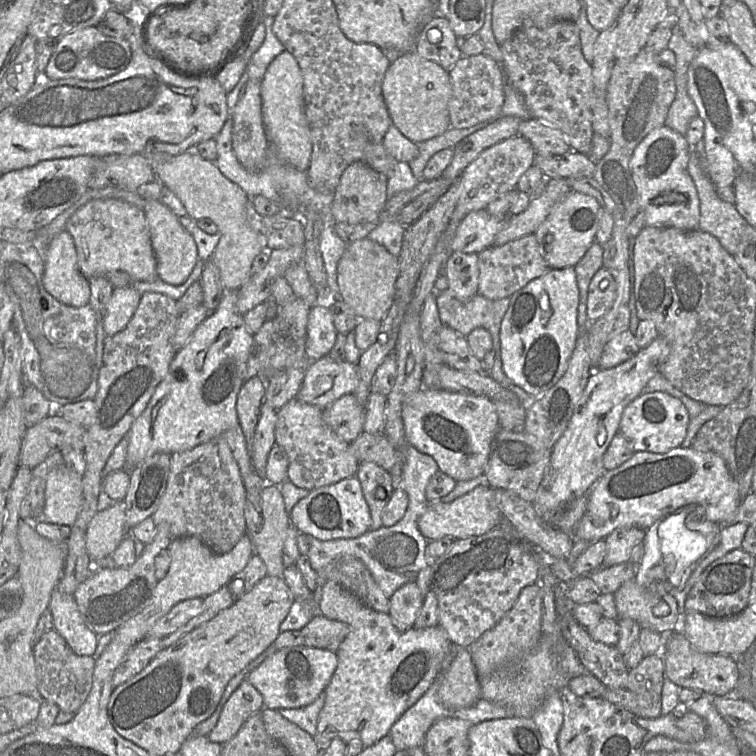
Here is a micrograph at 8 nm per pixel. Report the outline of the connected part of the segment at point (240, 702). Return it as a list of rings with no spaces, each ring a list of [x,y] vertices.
[[[244,679],[226,701],[215,727],[207,738],[219,744],[227,742],[251,715],[261,711],[263,707],[260,692]]]

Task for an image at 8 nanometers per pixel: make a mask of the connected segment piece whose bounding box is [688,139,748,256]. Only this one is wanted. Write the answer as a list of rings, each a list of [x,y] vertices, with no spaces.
[[[703,139],[695,146],[690,146],[690,158],[688,171],[695,184],[700,200],[700,220],[698,229],[713,235],[722,247],[731,255],[735,255],[741,242],[742,231],[747,221],[739,214],[735,205],[723,201],[716,193],[715,187],[702,168],[702,157],[704,157]]]

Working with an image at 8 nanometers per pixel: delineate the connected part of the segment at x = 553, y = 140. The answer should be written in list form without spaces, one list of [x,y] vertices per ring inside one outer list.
[[[539,119],[521,120],[518,135],[526,138],[532,144],[535,153],[544,157],[562,155],[572,150],[559,129]]]

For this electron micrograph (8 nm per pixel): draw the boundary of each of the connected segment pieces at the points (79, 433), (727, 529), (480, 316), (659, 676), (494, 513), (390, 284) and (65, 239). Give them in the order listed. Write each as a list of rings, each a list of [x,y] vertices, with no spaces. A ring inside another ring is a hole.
[[[58,415],[43,418],[27,428],[22,442],[20,467],[40,466],[53,450],[71,447],[84,452],[85,427]]]
[[[738,522],[722,527],[719,543],[691,571],[684,588],[680,591],[676,591],[673,595],[678,603],[680,614],[685,612],[685,601],[687,595],[704,569],[730,551],[741,548],[748,526],[749,525],[745,522]]]
[[[448,289],[446,291],[436,293],[437,310],[442,325],[450,327],[463,336],[467,336],[473,329],[479,327],[485,328],[489,331],[492,337],[493,350],[495,351],[494,364],[490,371],[490,376],[507,389],[512,382],[505,375],[503,370],[500,351],[500,330],[501,322],[509,306],[509,302],[510,298],[491,300],[479,294],[475,295],[467,301],[462,301],[454,296],[453,293]]]
[[[661,653],[644,656],[636,667],[629,669],[625,688],[636,700],[636,716],[657,718],[661,715],[664,679],[664,661]]]
[[[481,484],[452,502],[430,502],[426,512],[418,520],[418,528],[427,541],[446,536],[465,539],[489,532],[499,526],[502,520],[502,512],[496,502],[495,489],[488,484]]]
[[[368,236],[347,243],[337,265],[339,297],[353,309],[359,319],[381,322],[392,304],[398,274],[398,258]]]
[[[66,229],[48,245],[42,282],[46,291],[65,305],[80,307],[89,302],[89,280],[79,270],[76,248]]]

